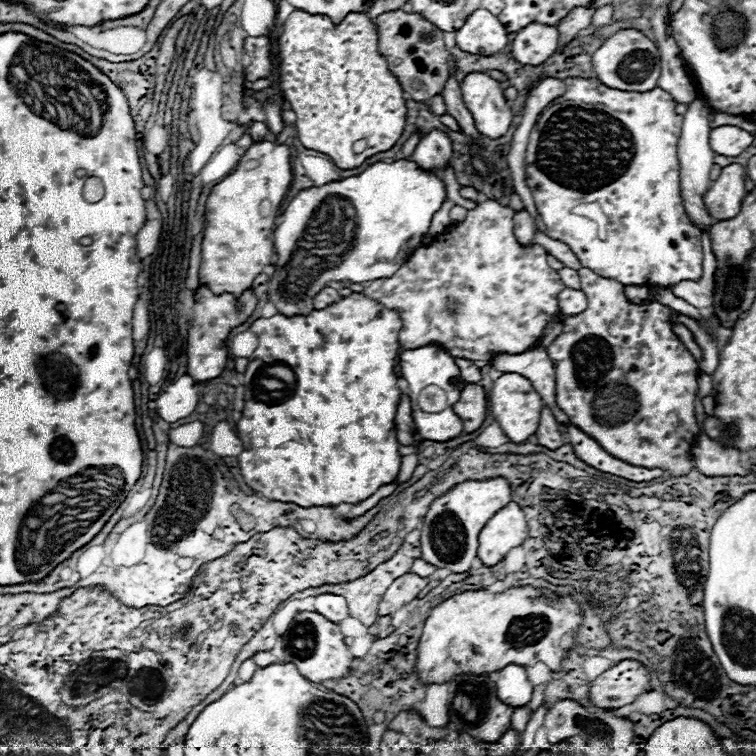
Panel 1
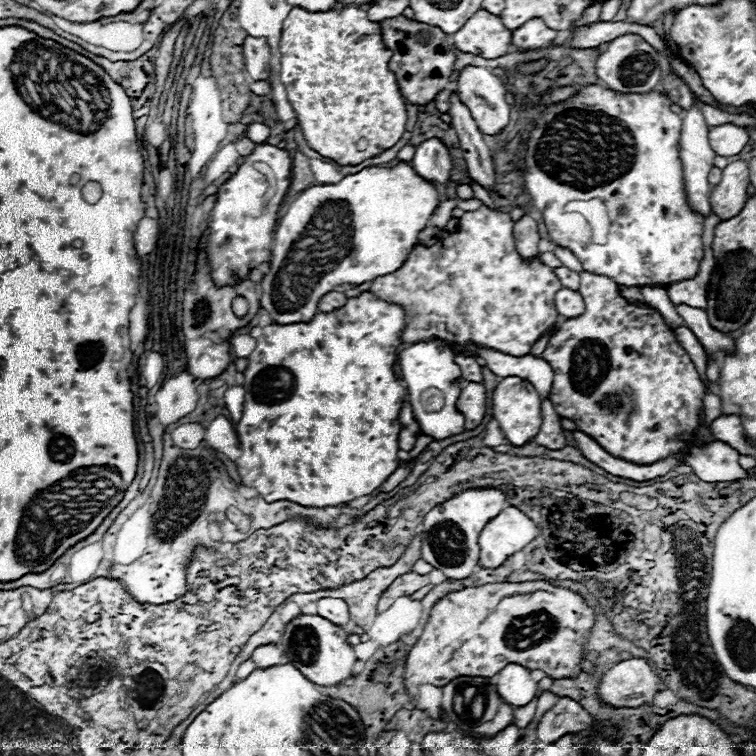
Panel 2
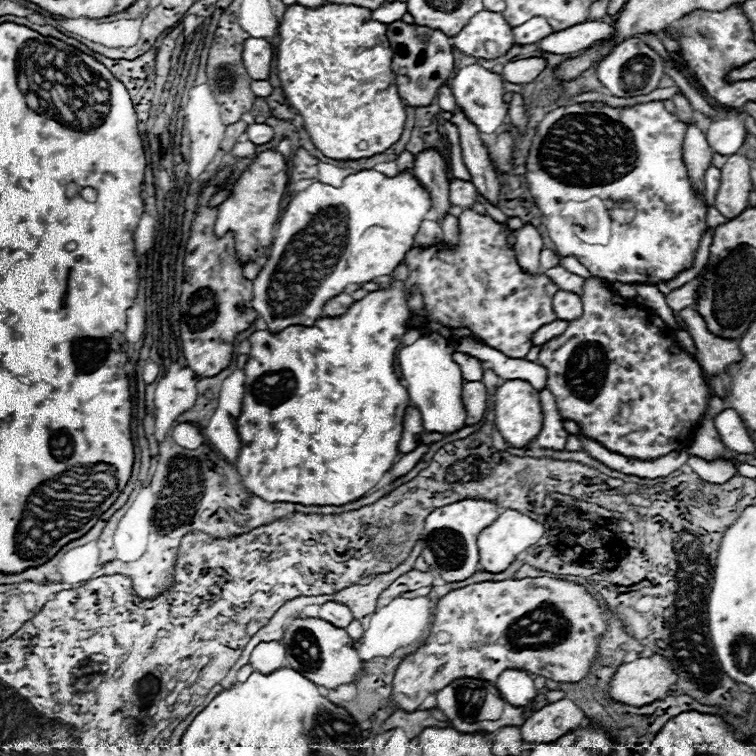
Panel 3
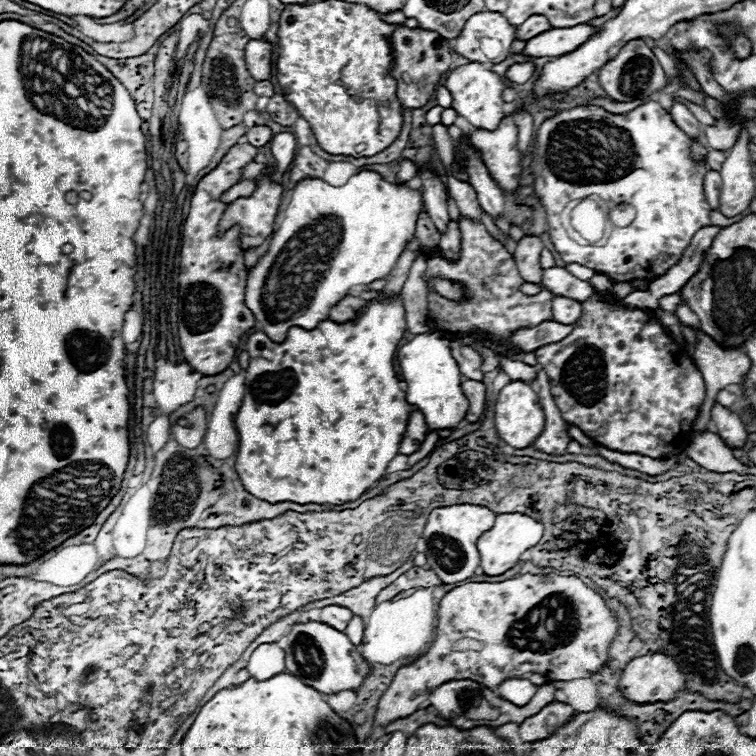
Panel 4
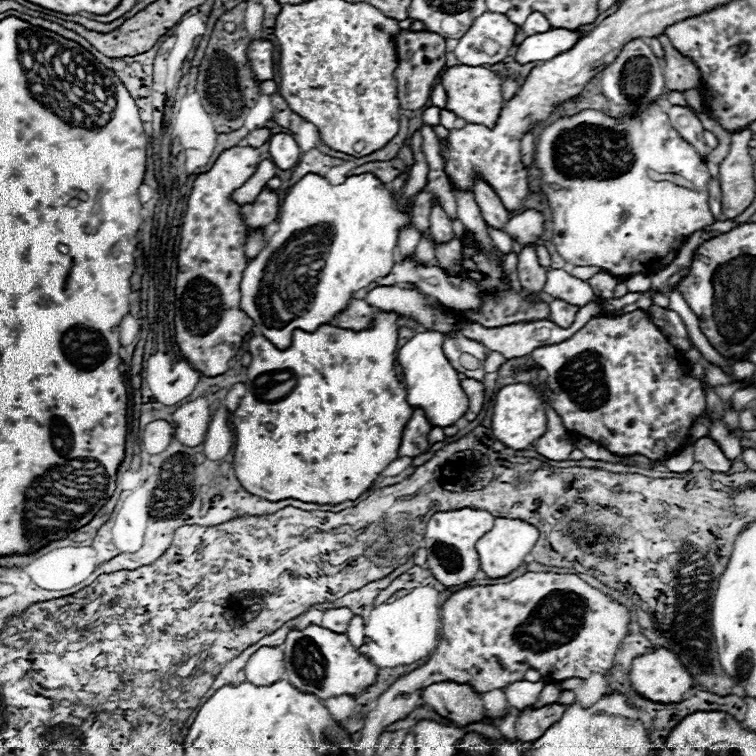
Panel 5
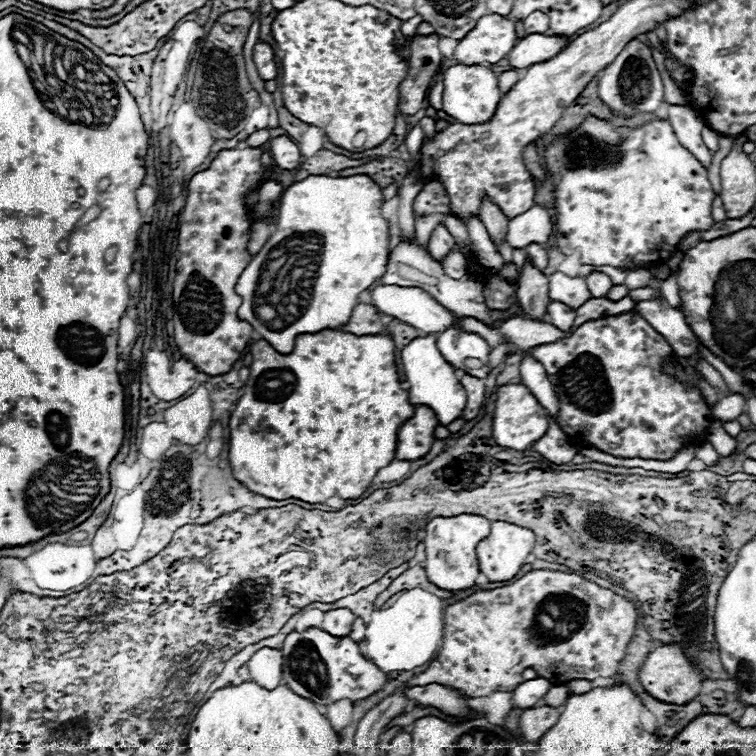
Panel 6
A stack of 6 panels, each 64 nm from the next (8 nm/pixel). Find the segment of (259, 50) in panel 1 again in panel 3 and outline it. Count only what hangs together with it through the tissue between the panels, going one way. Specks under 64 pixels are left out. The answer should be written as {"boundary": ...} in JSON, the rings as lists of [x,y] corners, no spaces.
{"boundary":[[[248,38],[244,42],[244,66],[252,80],[268,80],[272,66],[272,46],[264,38]]]}

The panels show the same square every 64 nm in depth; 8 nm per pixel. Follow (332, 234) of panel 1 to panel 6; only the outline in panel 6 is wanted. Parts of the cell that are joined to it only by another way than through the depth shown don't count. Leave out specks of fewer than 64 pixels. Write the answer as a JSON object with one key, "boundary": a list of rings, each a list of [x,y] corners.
{"boundary":[[[308,176],[286,188],[278,204],[276,232],[252,258],[236,282],[236,294],[242,298],[238,308],[240,320],[248,320],[278,352],[292,352],[298,334],[316,334],[324,328],[342,330],[350,320],[354,300],[374,280],[378,280],[388,262],[388,222],[380,214],[382,188],[368,176]]]}

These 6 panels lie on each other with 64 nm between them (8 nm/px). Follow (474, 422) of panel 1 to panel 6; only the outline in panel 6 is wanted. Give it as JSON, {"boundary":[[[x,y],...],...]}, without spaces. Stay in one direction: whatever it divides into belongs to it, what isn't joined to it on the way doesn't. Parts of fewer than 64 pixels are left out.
{"boundary":[[[462,374],[460,384],[464,386],[466,396],[468,396],[466,408],[464,408],[464,412],[462,412],[462,418],[472,420],[472,418],[478,416],[478,412],[480,412],[480,408],[482,408],[482,402],[484,402],[484,394],[486,394],[486,390],[484,390],[484,380],[474,378],[474,376],[470,376],[470,374]]]}

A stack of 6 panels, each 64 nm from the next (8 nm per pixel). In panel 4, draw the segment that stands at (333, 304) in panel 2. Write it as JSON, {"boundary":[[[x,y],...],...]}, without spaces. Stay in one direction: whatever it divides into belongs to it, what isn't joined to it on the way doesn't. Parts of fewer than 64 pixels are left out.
{"boundary":[[[346,296],[344,300],[338,302],[338,306],[334,306],[334,308],[330,310],[330,320],[332,320],[332,322],[338,322],[338,324],[356,320],[356,316],[364,310],[364,304],[366,304],[366,302],[364,302],[362,298]]]}

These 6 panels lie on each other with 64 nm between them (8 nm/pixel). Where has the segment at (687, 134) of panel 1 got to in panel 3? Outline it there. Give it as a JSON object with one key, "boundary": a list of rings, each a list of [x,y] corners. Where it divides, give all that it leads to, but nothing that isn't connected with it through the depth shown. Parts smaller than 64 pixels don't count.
{"boundary":[[[696,124],[686,128],[684,136],[684,162],[694,186],[704,192],[704,172],[712,162],[712,148],[706,142],[706,136],[696,128]]]}

